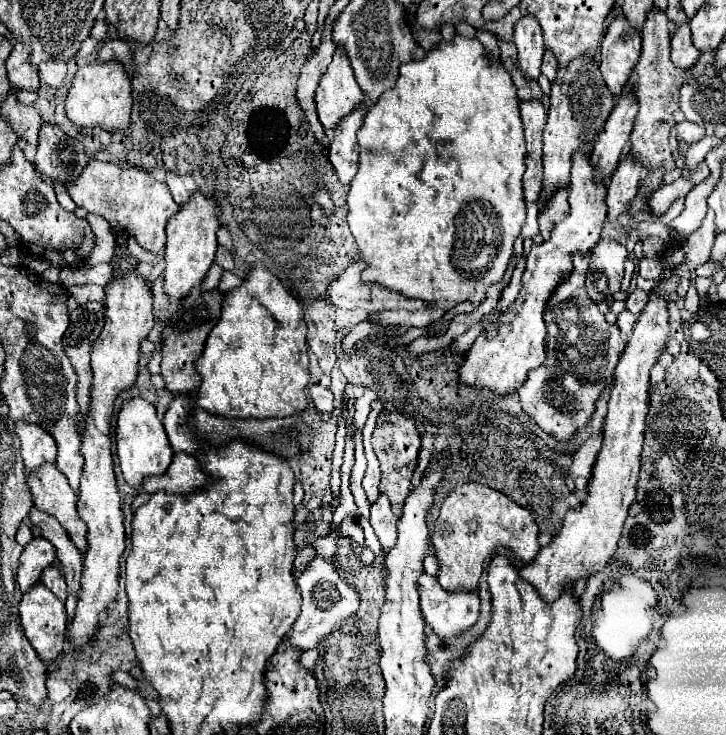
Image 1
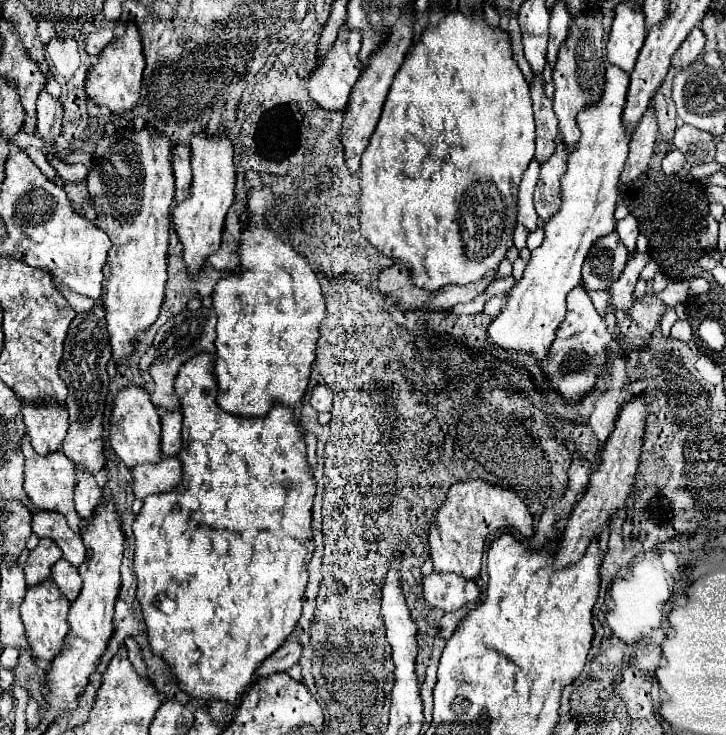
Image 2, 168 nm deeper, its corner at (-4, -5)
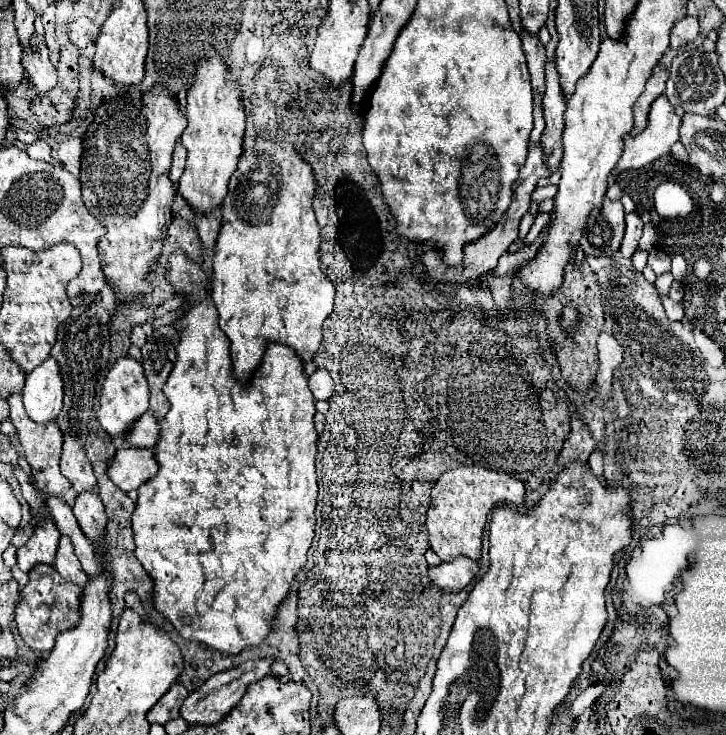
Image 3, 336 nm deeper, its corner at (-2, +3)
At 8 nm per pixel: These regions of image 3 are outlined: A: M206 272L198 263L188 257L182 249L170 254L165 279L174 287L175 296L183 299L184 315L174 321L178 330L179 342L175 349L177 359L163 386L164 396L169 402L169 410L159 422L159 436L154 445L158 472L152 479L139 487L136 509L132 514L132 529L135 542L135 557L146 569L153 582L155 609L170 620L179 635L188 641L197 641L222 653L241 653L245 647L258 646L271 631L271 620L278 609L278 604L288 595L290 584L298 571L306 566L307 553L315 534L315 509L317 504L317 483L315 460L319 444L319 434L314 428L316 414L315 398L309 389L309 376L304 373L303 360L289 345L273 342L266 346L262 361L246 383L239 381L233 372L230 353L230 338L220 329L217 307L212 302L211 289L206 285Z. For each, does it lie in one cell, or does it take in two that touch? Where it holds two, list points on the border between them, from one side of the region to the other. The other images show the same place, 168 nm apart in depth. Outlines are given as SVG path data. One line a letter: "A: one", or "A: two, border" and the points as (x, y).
A: one

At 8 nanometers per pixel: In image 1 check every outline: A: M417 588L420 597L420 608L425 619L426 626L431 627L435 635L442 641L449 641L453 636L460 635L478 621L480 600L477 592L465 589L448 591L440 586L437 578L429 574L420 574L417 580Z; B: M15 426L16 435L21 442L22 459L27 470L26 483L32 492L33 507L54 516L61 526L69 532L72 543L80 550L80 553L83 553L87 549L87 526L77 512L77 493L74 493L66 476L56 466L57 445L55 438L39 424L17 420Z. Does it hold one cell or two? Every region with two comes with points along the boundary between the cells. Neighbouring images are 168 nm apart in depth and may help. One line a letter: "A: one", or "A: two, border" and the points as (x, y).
A: one
B: two, border (54, 463), (47, 461), (27, 471)

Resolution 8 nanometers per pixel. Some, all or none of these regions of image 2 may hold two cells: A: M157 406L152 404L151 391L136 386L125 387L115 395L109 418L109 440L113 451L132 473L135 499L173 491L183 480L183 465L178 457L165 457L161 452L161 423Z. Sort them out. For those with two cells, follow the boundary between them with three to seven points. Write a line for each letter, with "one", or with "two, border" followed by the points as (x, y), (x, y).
A: two, border (163, 456), (156, 462), (137, 464), (131, 470)

